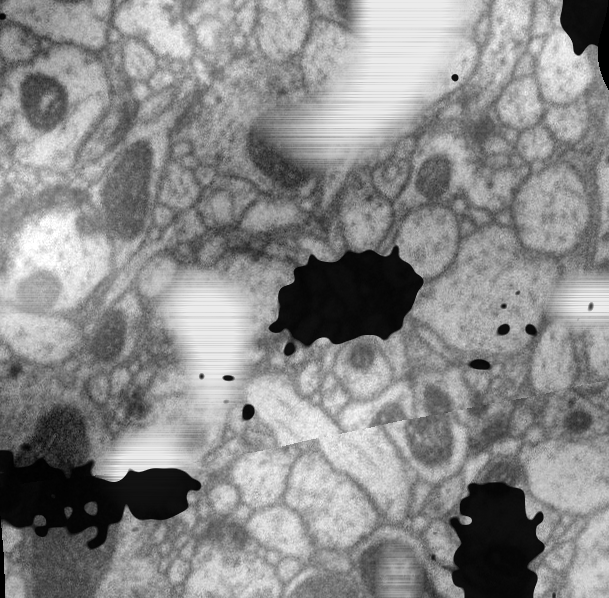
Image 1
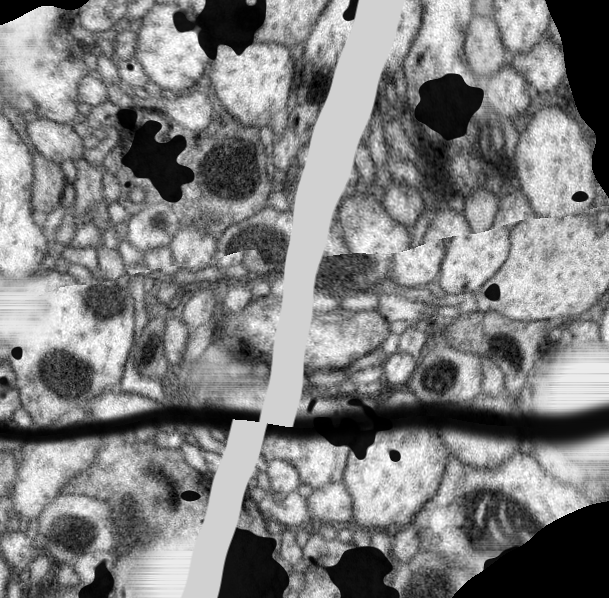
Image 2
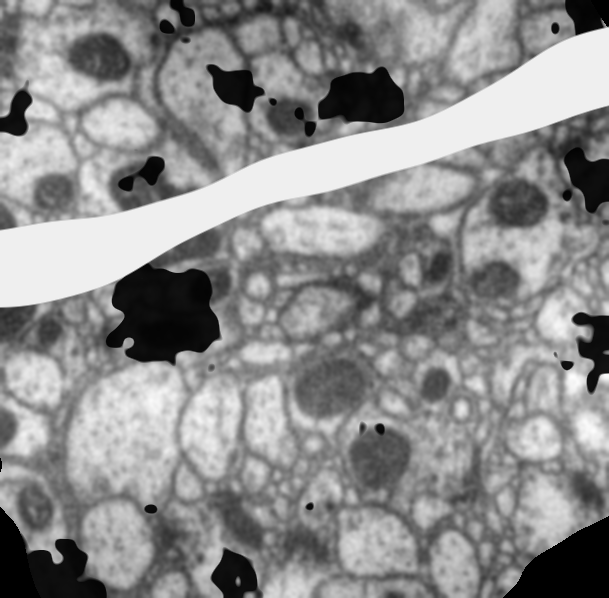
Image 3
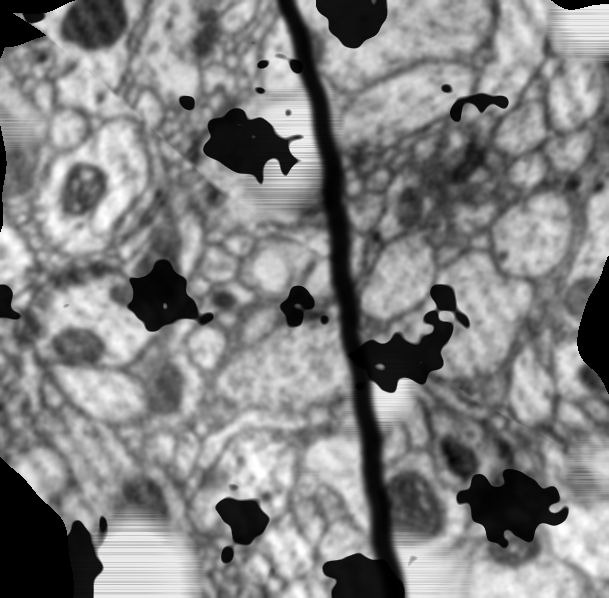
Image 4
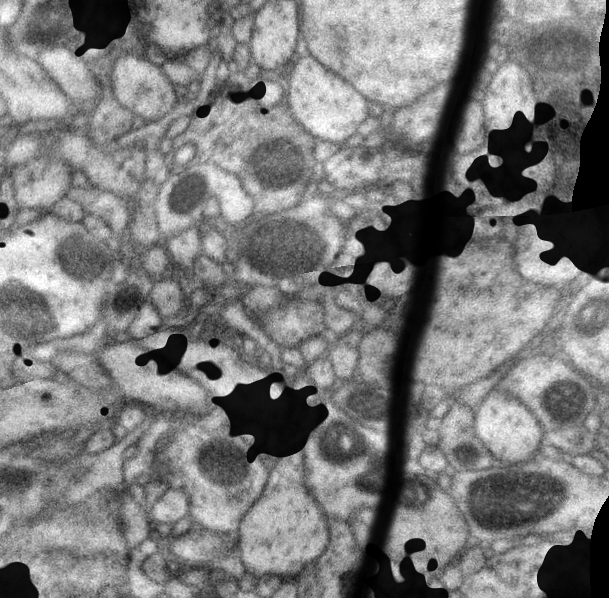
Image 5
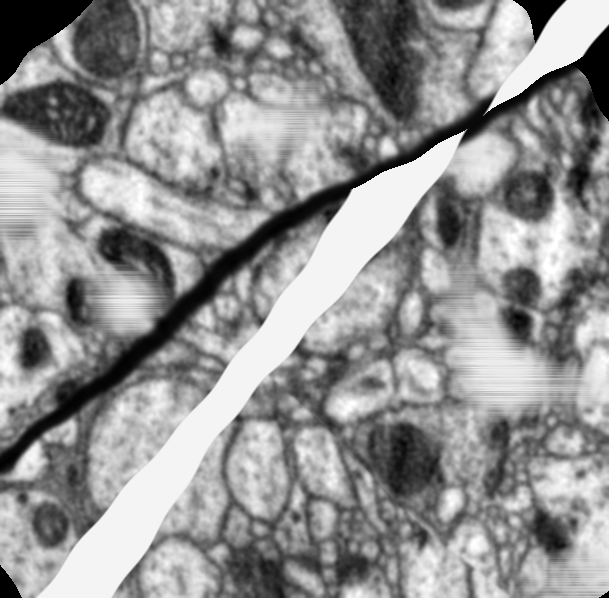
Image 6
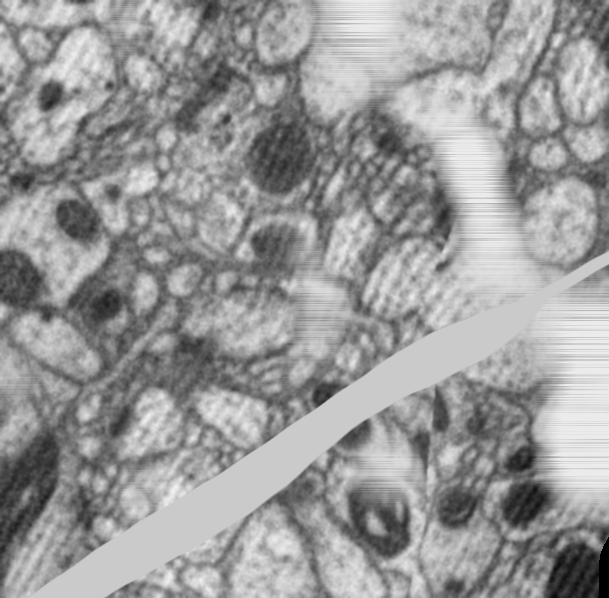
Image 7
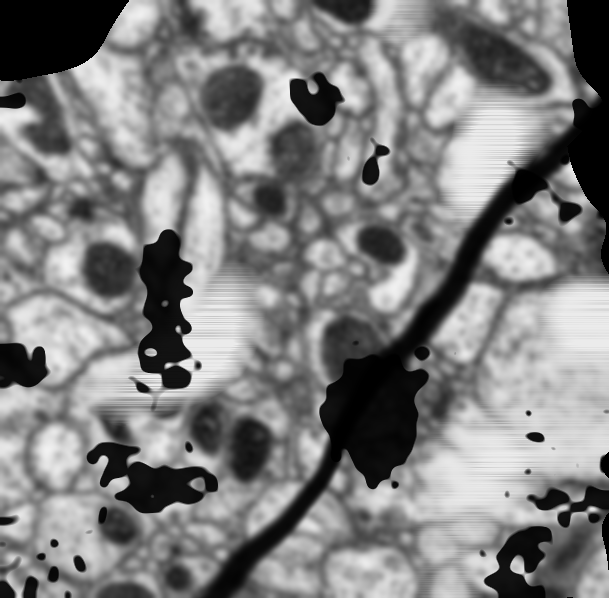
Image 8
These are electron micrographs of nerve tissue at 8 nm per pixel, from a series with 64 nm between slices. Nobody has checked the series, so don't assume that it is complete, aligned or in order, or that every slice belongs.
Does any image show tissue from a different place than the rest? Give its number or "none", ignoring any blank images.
none

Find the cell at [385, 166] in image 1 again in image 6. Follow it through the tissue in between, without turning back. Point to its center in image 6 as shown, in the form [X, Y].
[321, 518]

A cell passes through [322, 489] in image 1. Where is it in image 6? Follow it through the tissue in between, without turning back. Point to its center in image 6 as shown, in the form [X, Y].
[165, 135]

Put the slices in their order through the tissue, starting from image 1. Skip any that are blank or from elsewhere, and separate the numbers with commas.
1, 4, 6, 7, 2, 3, 5, 8

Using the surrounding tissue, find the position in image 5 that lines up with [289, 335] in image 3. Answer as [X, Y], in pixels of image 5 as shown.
[324, 309]

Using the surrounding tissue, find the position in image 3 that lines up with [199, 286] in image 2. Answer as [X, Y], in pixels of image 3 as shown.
[410, 326]

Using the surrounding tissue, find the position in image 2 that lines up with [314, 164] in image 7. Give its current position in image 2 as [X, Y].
[265, 166]

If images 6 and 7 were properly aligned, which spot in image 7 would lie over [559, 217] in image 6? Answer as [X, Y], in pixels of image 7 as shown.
[0, 240]

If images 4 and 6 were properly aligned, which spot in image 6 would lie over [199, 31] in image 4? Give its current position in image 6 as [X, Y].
[562, 531]

